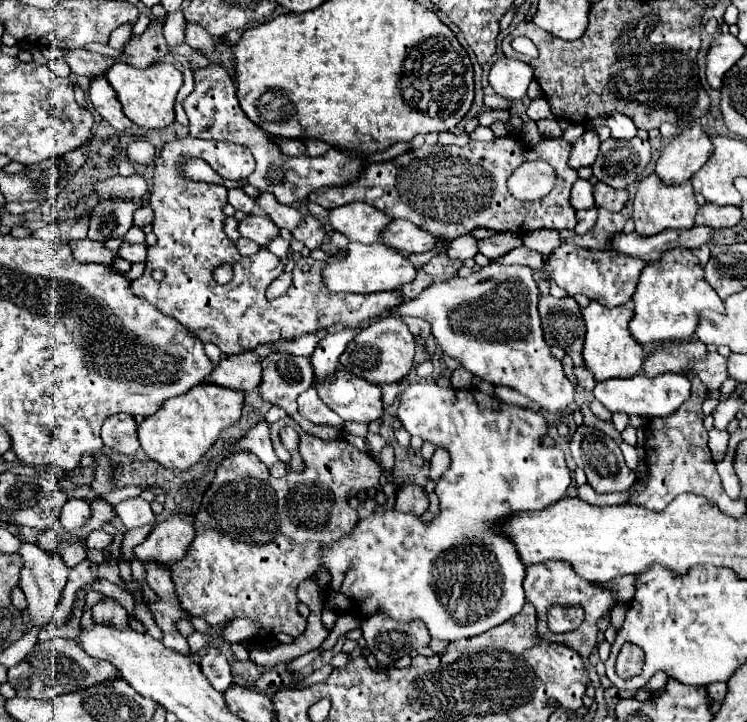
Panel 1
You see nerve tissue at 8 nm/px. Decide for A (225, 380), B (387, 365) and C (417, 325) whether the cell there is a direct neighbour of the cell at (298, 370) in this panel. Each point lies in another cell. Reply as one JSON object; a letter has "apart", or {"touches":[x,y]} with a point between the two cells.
{"A":{"touches":[261,368]},"B":"apart","C":"apart"}

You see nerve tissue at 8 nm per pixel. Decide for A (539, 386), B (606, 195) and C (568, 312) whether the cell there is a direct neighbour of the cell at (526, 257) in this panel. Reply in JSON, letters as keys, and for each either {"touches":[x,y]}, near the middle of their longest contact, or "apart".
{"A":{"touches":[514,264]},"B":"apart","C":"apart"}

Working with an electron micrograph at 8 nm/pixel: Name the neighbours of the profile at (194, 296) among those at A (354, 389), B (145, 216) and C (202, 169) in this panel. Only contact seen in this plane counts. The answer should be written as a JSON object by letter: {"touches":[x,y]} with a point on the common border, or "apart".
{"A":"apart","B":{"touches":[153,212]},"C":{"touches":[212,169]}}

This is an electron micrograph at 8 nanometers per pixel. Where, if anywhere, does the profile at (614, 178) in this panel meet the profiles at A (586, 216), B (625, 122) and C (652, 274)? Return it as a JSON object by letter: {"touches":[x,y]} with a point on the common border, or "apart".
{"A":"apart","B":{"touches":[624,139]},"C":"apart"}

